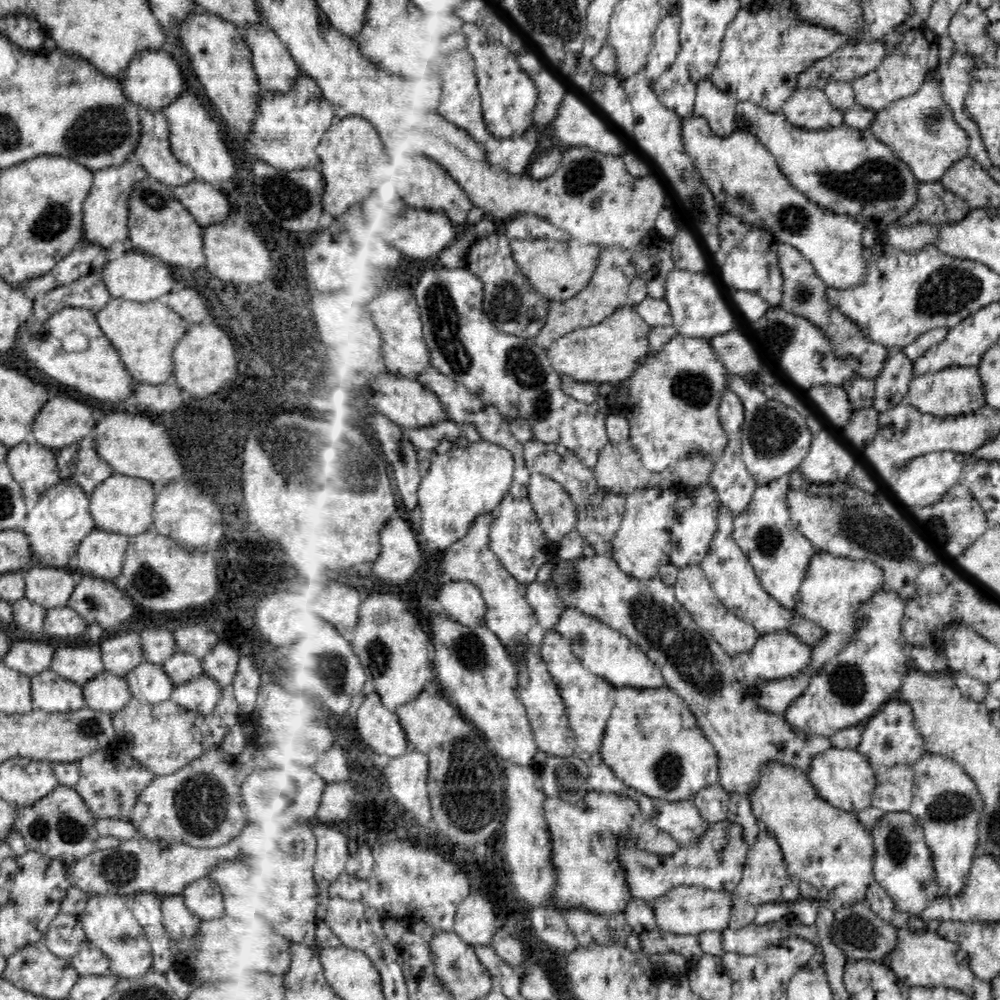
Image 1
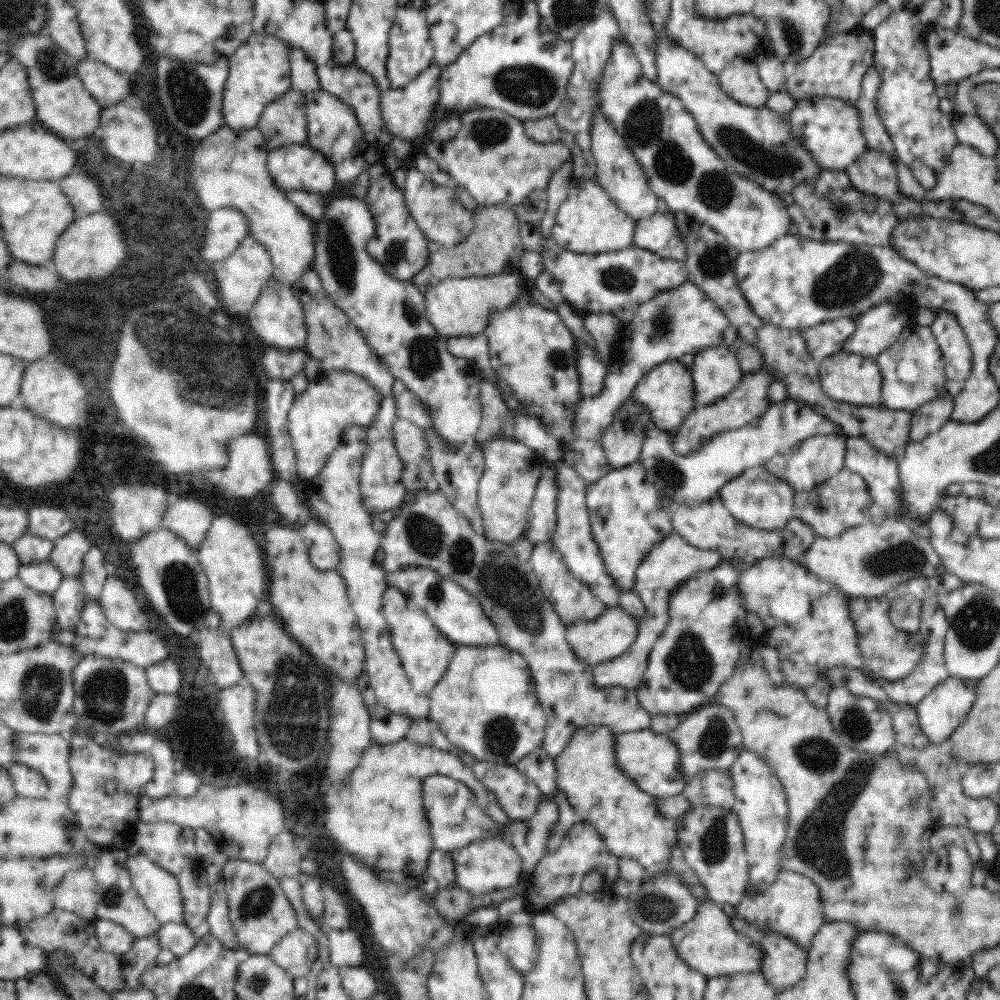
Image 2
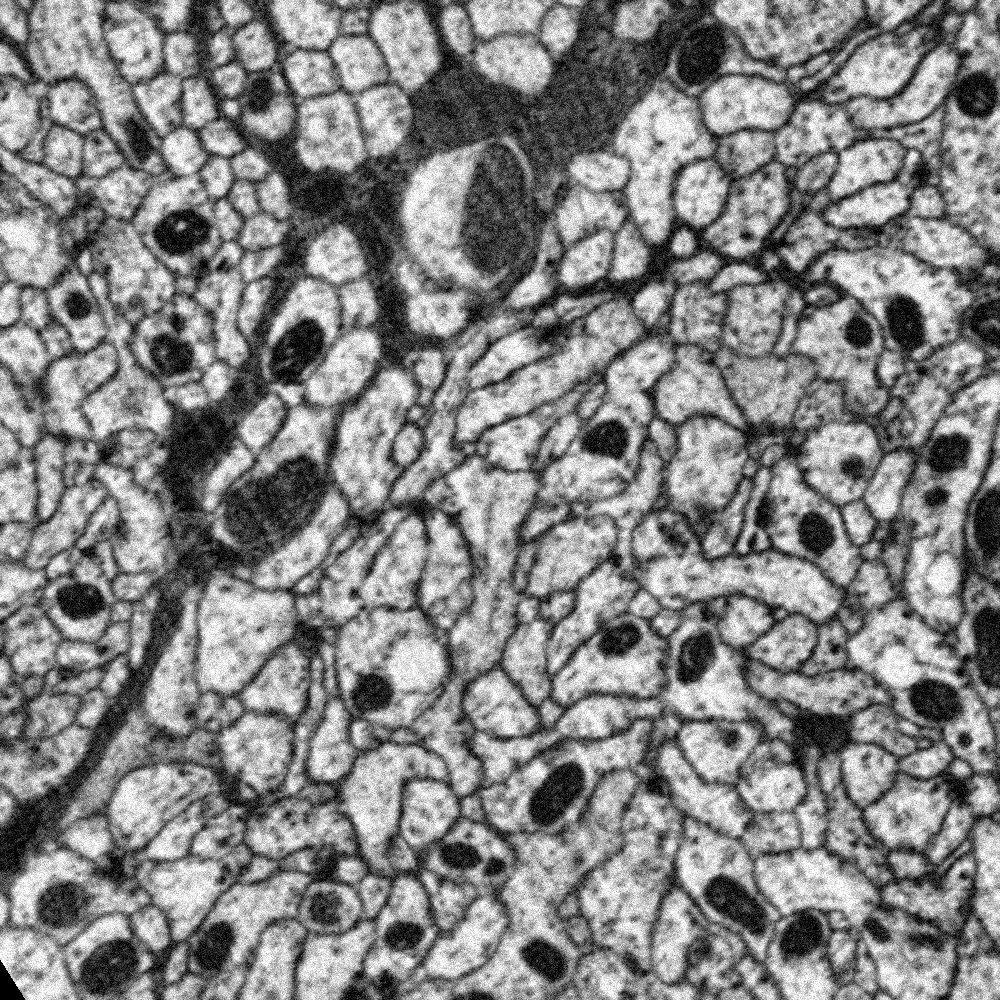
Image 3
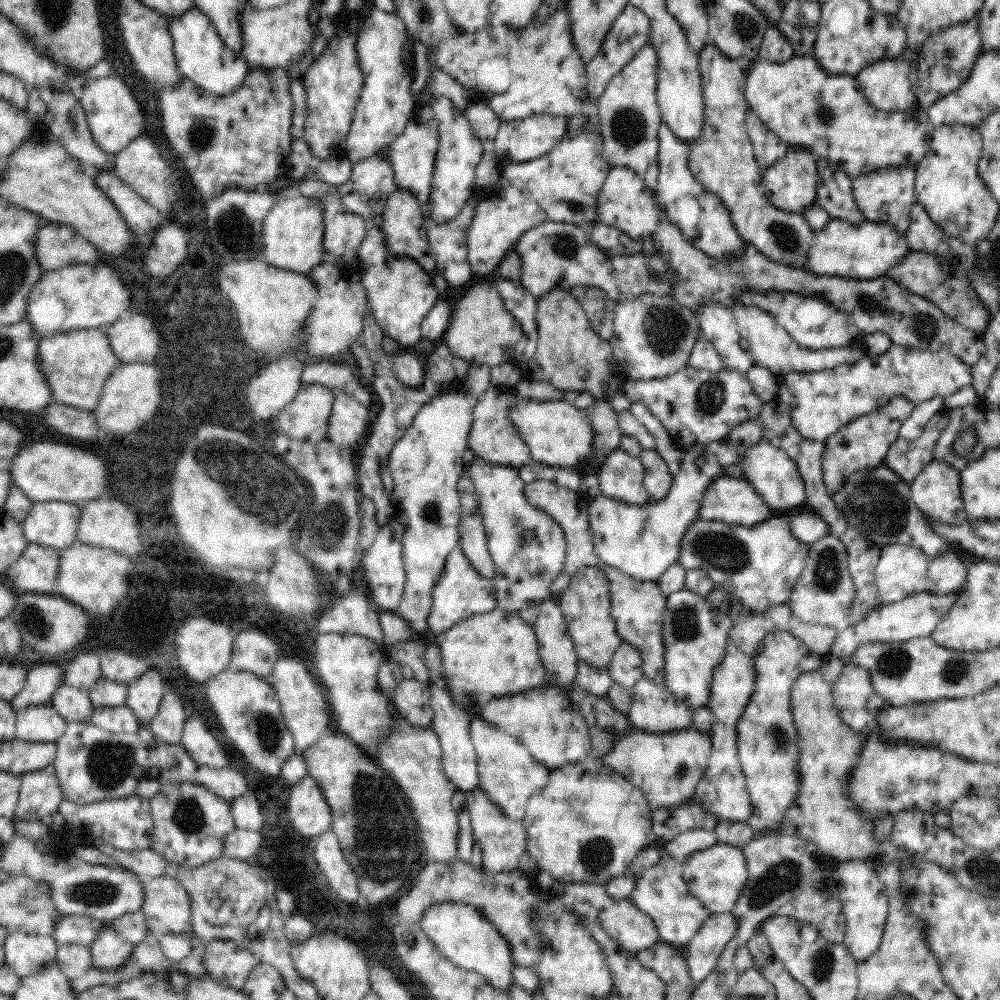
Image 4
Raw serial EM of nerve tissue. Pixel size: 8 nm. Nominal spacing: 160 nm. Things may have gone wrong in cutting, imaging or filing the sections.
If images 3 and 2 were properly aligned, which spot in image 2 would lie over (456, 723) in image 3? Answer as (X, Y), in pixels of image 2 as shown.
(572, 685)

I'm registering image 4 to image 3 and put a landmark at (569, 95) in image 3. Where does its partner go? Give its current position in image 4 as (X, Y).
(206, 364)

